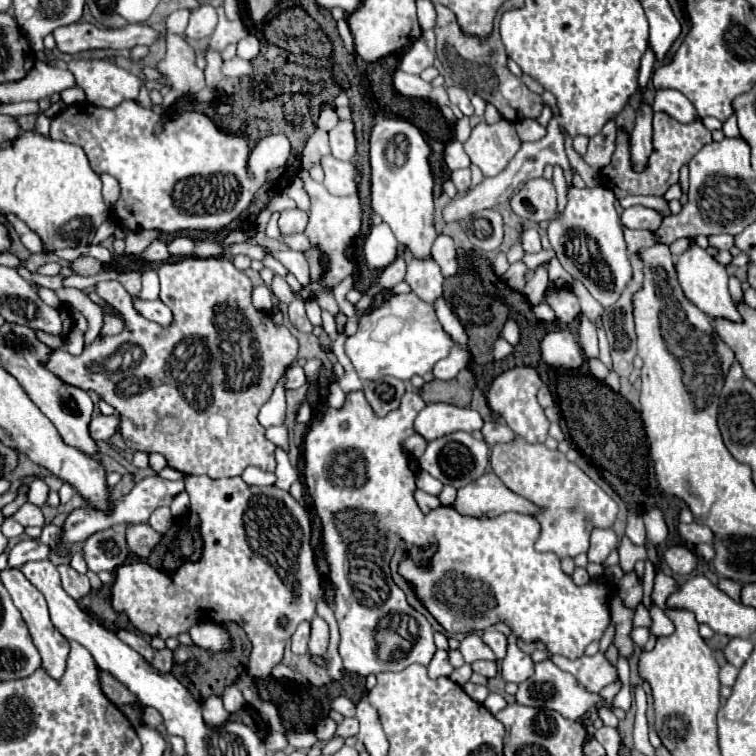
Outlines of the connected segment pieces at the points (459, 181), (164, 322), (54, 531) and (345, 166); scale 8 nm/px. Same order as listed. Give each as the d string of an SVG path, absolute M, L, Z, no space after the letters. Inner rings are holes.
M461 168L461 170L455 170L451 172L451 180L457 188L457 192L465 192L471 184L471 170L469 168Z
M135 300L133 306L143 318L157 322L159 326L169 326L173 322L171 310L161 300Z
M47 524L43 526L43 532L41 532L41 542L51 546L53 550L57 550L57 542L59 542L59 536L61 536L61 528L59 526L53 526L53 524Z
M333 156L321 158L323 170L325 170L325 180L323 184L327 190L335 196L351 196L357 194L357 168L353 162L341 162L335 160Z

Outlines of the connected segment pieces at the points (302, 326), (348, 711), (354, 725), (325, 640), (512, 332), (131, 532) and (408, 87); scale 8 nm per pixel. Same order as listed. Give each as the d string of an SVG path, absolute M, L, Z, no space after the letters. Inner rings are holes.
M295 298L291 304L289 304L289 322L299 330L299 332L305 332L305 334L311 334L313 332L313 326L305 314L305 306L303 306L303 300L301 298Z
M339 696L331 702L331 708L341 712L343 716L355 716L355 704L347 696Z
M345 718L337 730L337 736L355 736L359 732L359 720L357 718Z
M321 616L311 620L311 636L309 636L309 652L311 654L325 654L329 644L329 626Z
M509 318L505 323L501 336L507 340L513 347L516 346L520 339L520 329L517 323Z
M131 524L127 526L125 536L127 536L129 550L141 558L147 558L161 538L159 532L155 532L149 524Z
M401 70L395 72L393 78L395 88L403 94L403 96L419 96L419 98L427 98L433 90L431 82L423 80L421 76L411 76L411 74L403 74Z

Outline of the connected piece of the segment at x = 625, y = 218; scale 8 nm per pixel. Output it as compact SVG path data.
M631 206L621 216L621 222L627 228L643 228L649 232L655 232L659 228L661 220L663 220L663 214L653 208L647 208L647 206Z

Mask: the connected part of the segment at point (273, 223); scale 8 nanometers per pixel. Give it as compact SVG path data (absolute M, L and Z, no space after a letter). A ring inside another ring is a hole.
M273 212L273 216L271 216L271 220L269 220L269 224L267 224L267 236L269 238L277 238L277 240L281 240L281 242L291 242L291 240L287 240L287 238L281 238L281 234L279 234L279 228L277 228L277 220L279 220L279 212Z

